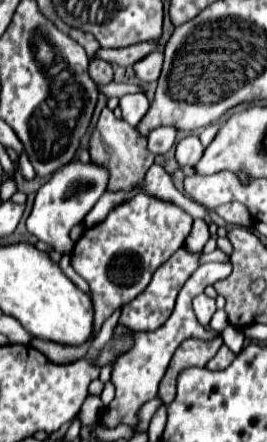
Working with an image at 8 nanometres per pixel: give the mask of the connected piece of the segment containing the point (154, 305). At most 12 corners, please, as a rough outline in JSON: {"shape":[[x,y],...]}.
{"shape":[[175,251],[147,293],[125,305],[119,323],[155,331],[173,313],[177,293],[199,255]]}

